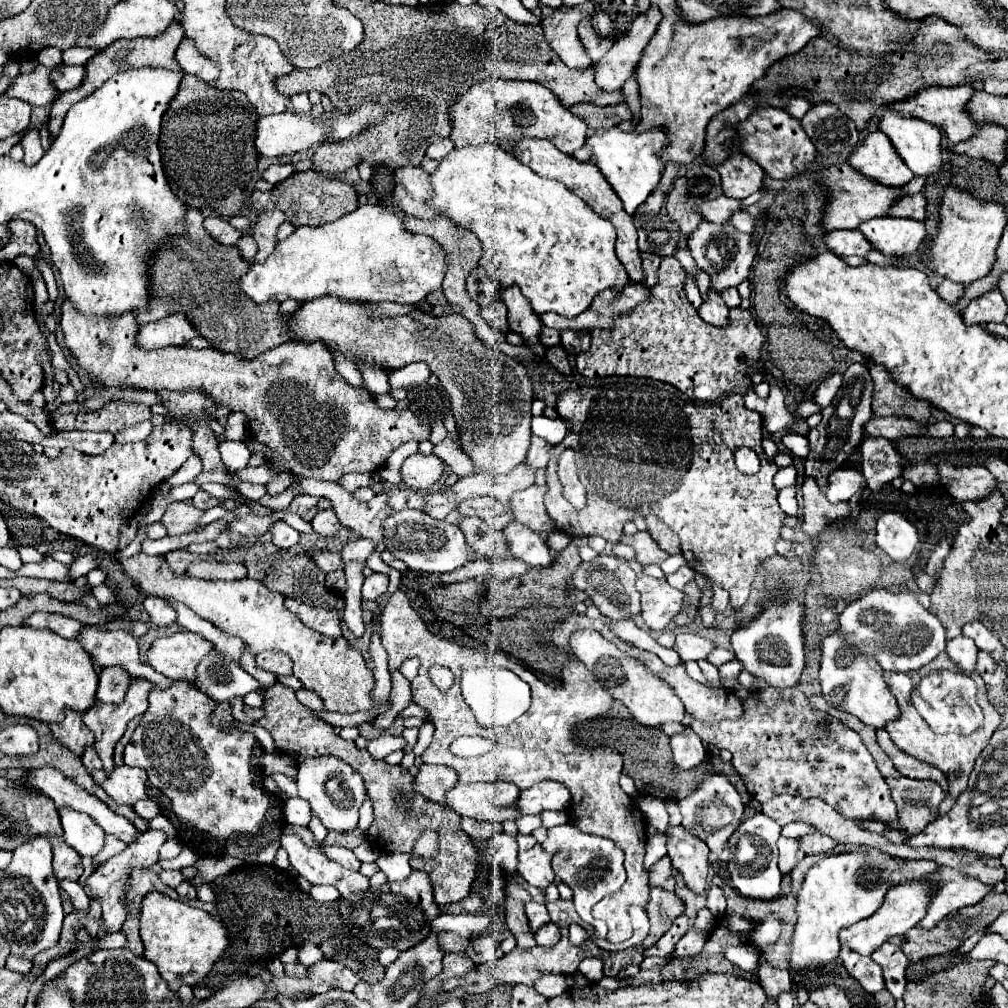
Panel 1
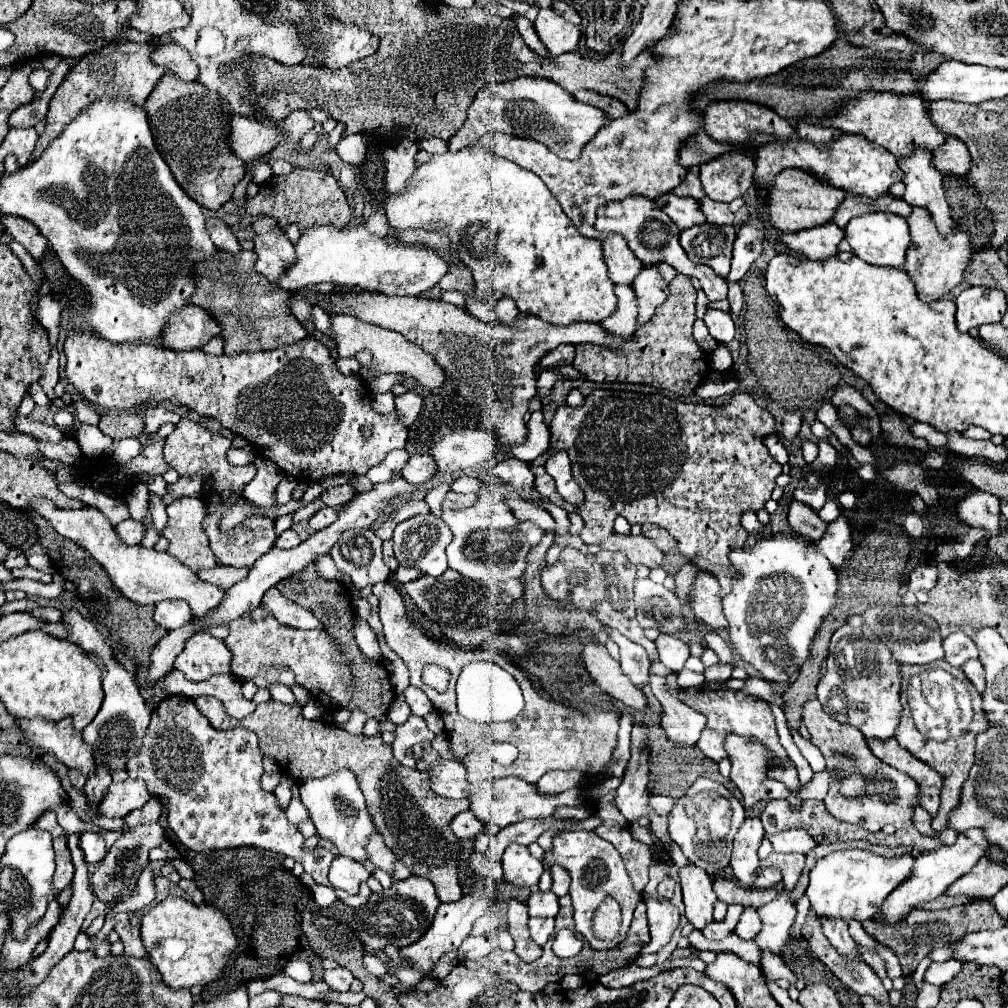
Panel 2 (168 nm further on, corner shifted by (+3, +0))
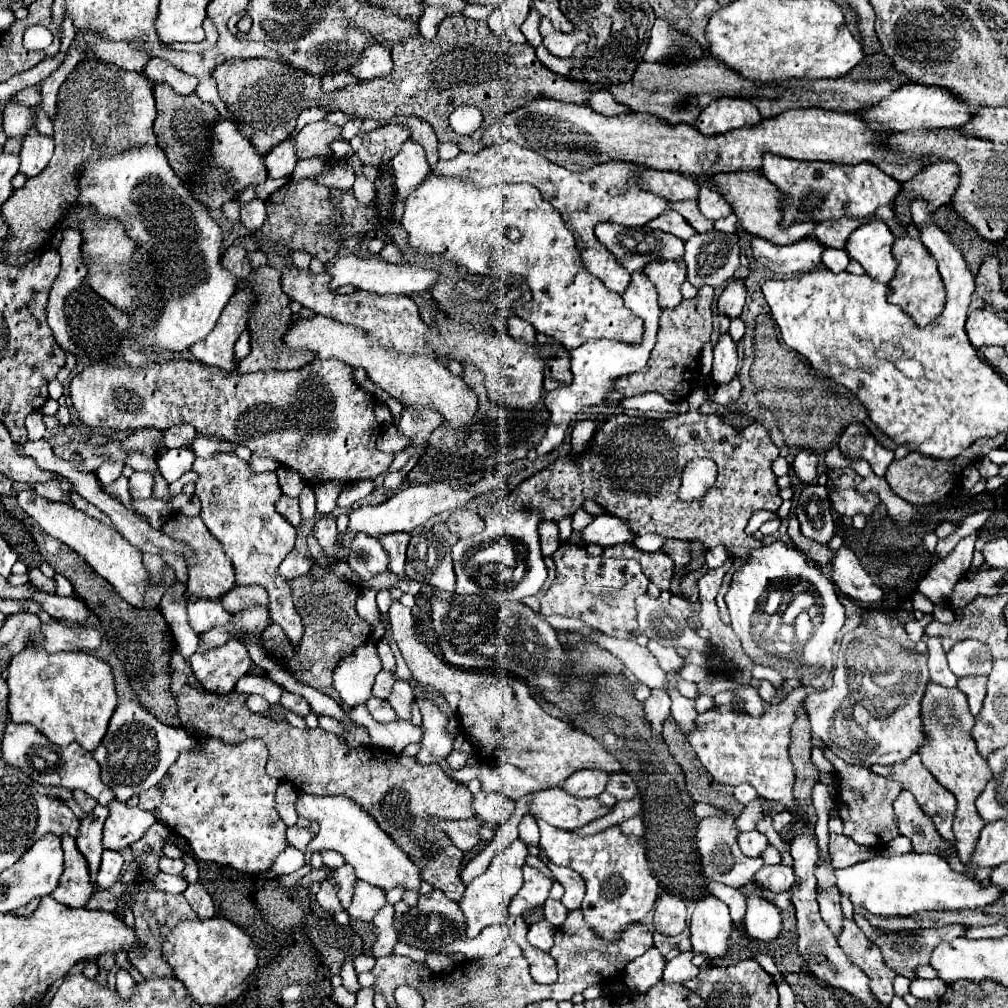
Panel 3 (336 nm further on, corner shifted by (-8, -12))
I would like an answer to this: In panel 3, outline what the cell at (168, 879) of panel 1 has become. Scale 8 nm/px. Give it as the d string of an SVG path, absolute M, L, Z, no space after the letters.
M163 872L155 876L155 890L169 892L169 894L181 894L185 892L185 888L187 888L187 882L183 880L183 876L173 876L173 874L163 874Z

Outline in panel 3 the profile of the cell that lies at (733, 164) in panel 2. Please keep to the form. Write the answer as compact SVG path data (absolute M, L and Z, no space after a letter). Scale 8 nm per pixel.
M705 186L705 188L699 190L697 204L699 204L699 210L703 212L703 216L709 218L709 220L719 220L719 218L725 218L725 216L733 214L731 206L725 204L723 196L711 186Z

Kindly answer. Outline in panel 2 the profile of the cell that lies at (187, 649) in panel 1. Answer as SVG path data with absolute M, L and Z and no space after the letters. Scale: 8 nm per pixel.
M196 632L186 640L184 650L176 656L174 668L188 680L200 682L214 674L230 674L230 658L224 640L218 640L206 632Z

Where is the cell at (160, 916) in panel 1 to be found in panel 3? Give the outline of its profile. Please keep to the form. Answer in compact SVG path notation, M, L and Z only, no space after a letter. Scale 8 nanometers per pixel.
M219 916L177 924L163 944L163 954L173 966L175 976L199 1004L219 1006L233 1002L243 994L245 980L257 970L255 942L233 922Z

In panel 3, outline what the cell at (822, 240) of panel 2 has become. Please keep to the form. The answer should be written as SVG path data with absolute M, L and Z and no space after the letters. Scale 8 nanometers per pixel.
M751 238L751 256L753 260L775 274L797 274L811 272L821 264L821 252L825 248L813 240L805 238L791 246L777 246L763 238Z

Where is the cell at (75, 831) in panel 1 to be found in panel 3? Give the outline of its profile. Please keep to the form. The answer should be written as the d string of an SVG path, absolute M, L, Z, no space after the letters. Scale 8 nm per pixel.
M105 850L105 852L103 852L101 866L99 866L99 872L97 872L97 884L99 884L103 890L111 888L111 886L119 880L121 868L123 868L123 858L121 858L121 854L119 854L119 852L113 852L113 850Z

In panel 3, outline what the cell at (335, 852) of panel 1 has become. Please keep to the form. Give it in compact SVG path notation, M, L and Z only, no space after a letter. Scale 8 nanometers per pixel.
M359 882L355 886L353 902L351 902L351 908L347 910L347 914L355 920L371 922L373 916L377 914L377 910L383 906L385 906L385 892L367 882Z

